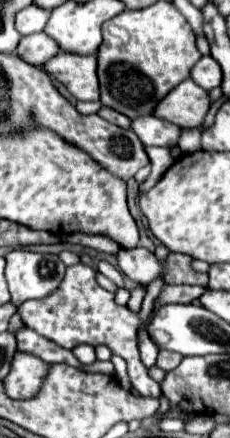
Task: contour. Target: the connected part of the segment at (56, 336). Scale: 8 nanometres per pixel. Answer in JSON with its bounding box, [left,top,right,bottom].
[19,263,205,384]

